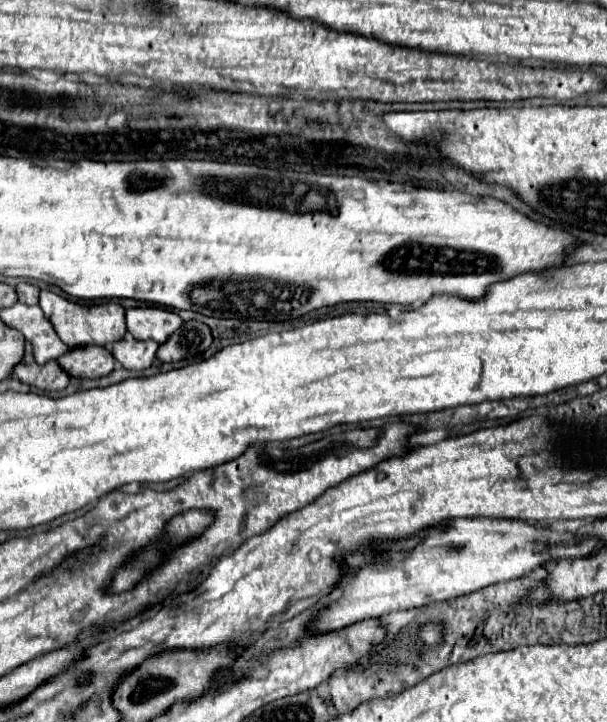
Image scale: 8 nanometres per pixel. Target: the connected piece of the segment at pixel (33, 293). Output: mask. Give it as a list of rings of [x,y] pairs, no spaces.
[[[27,282],[17,284],[17,294],[19,294],[19,302],[27,304],[27,306],[35,306],[39,302],[39,288]]]

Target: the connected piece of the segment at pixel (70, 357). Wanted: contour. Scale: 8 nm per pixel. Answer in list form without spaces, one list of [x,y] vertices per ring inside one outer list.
[[[85,346],[69,350],[67,354],[59,356],[57,362],[69,376],[75,378],[101,378],[109,374],[115,366],[113,354],[101,346]]]

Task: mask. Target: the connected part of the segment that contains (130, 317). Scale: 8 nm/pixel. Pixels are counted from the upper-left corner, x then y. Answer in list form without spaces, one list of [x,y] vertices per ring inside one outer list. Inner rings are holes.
[[[159,306],[127,310],[127,330],[137,340],[155,340],[163,344],[181,324],[183,320],[175,312]]]

